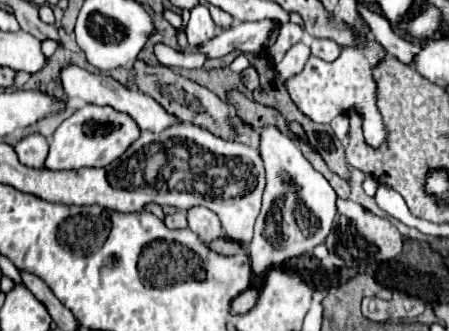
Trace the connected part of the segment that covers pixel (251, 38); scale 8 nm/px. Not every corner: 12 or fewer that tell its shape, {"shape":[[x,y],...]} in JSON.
{"shape":[[244,21],[192,51],[224,57],[238,49],[260,53],[276,21]]}

